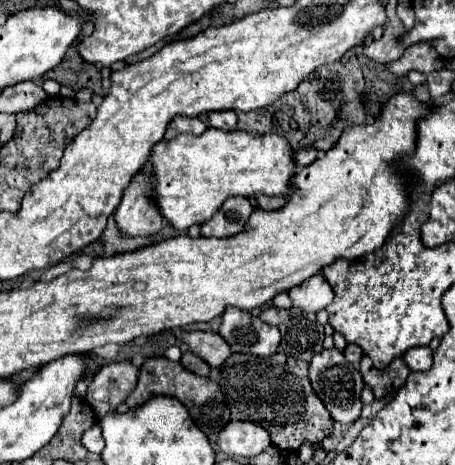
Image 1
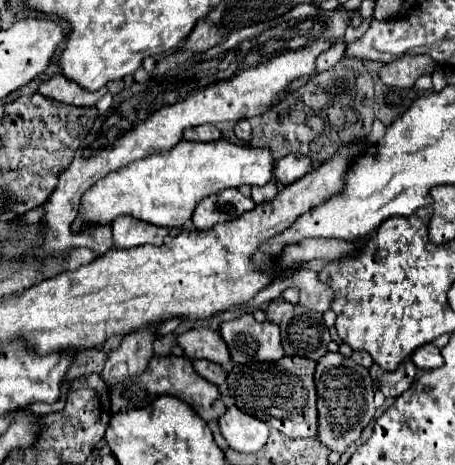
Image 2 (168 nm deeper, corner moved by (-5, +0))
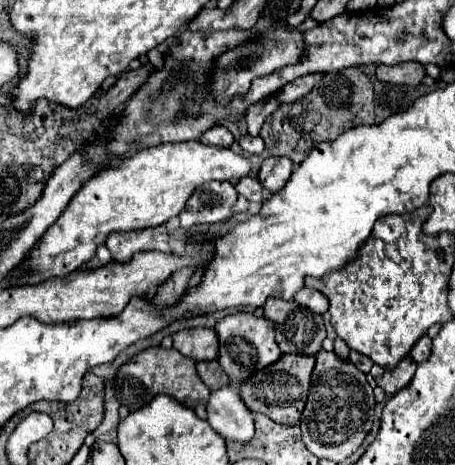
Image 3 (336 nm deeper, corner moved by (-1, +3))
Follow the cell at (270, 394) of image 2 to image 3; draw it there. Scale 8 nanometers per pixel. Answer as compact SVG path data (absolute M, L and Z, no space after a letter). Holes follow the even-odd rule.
M281 355L279 361L267 365L265 369L259 369L249 379L245 379L239 387L239 397L253 413L263 413L281 425L289 425L289 427L299 425L307 401L313 365L315 365L313 355Z

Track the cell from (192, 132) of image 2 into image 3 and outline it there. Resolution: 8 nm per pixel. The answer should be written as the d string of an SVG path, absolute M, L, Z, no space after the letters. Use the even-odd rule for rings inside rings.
M215 125L215 127L207 129L207 131L199 137L199 141L201 141L203 145L231 147L231 143L233 143L233 135L231 135L231 131L229 131L227 127L223 127L223 125Z

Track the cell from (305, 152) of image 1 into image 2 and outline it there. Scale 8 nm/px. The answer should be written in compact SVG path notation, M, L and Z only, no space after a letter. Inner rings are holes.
M289 154L289 156L281 158L281 160L275 160L273 180L281 182L283 186L293 184L301 176L305 176L309 164L311 164L311 160L307 156L301 156L301 154Z

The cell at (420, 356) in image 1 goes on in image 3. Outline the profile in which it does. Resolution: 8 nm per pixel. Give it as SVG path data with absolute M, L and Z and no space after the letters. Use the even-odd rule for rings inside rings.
M423 335L423 337L417 341L417 345L413 345L411 357L413 357L413 361L421 363L421 361L427 361L429 355L431 355L431 337L429 337L429 335Z

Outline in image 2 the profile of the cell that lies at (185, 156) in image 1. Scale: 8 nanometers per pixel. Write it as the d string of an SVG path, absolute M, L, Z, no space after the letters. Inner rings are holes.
M181 140L175 148L163 154L151 154L145 160L137 160L97 180L97 184L93 184L81 200L81 220L73 224L73 232L77 232L77 228L85 228L85 224L111 224L117 216L131 216L165 228L181 228L191 220L195 204L209 194L225 188L239 188L241 184L263 186L271 180L271 172L273 158L269 148L237 146L227 140Z

